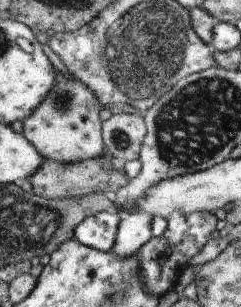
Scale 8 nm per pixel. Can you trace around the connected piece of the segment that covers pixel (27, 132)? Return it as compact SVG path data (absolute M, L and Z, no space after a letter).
M57 73L57 82L41 105L23 121L23 133L45 157L67 164L81 162L108 154L104 144L104 121L101 120L99 97L96 92L76 77Z

